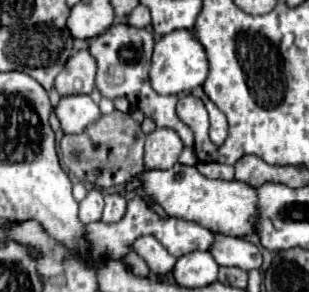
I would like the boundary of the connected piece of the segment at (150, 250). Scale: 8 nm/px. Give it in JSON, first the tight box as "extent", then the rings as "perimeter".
{"extent":[134,236,176,276],"perimeter":[[[142,236],[134,242],[136,254],[148,264],[150,272],[154,276],[166,276],[174,270],[176,258],[168,254],[168,250],[154,238],[154,236]]]}

